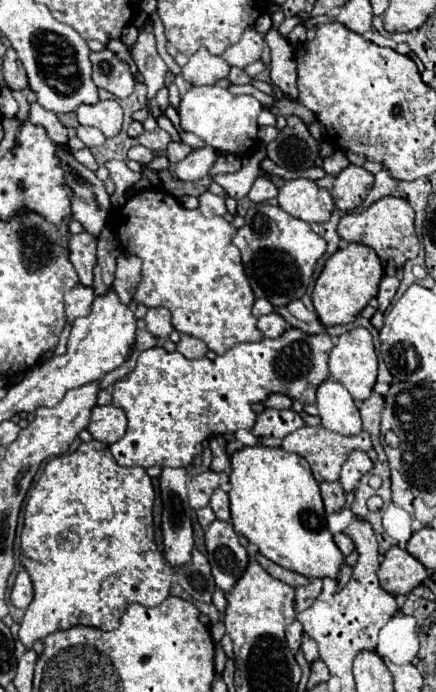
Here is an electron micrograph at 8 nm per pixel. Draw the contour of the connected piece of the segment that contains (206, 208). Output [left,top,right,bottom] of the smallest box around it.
[198,192,228,218]

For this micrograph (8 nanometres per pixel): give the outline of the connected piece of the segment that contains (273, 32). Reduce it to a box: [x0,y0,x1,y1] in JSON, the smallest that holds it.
[264,10,298,100]

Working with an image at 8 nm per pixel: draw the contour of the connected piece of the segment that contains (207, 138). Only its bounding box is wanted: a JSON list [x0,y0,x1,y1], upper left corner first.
[180,86,262,154]

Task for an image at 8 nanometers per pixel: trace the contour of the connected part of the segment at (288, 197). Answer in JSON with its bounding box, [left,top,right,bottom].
[278,180,334,224]

